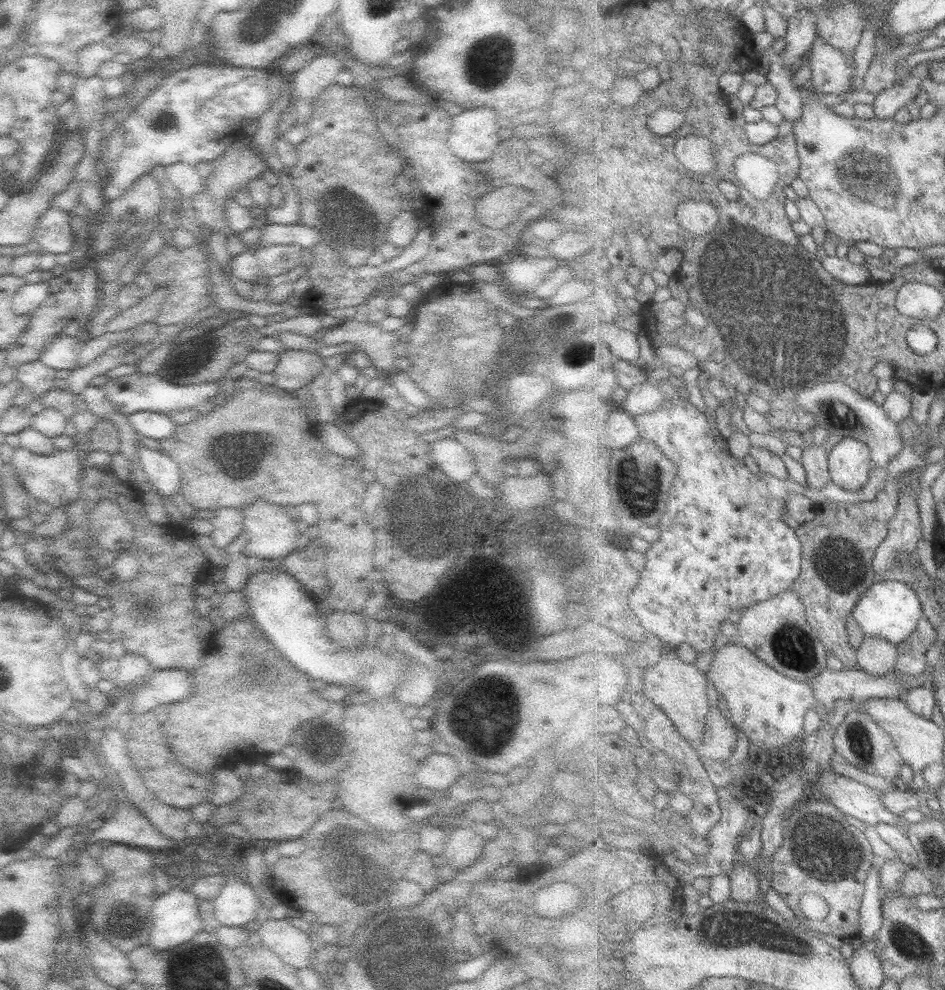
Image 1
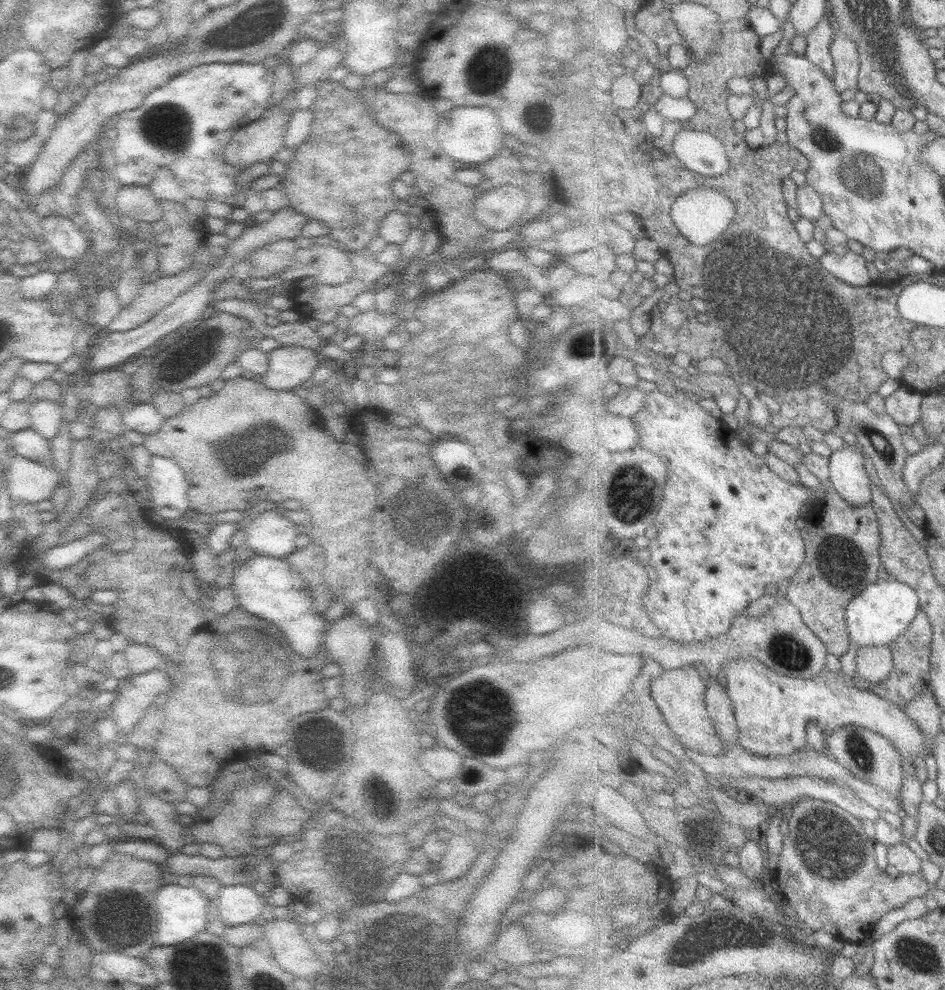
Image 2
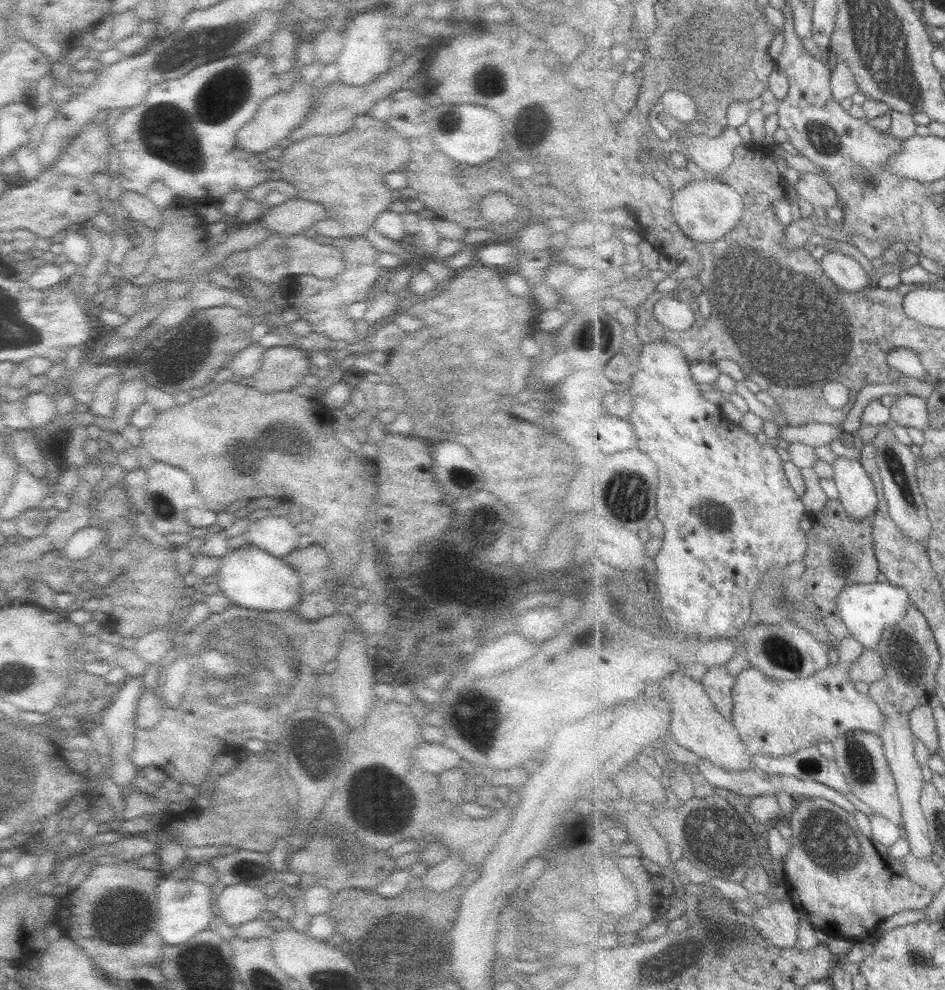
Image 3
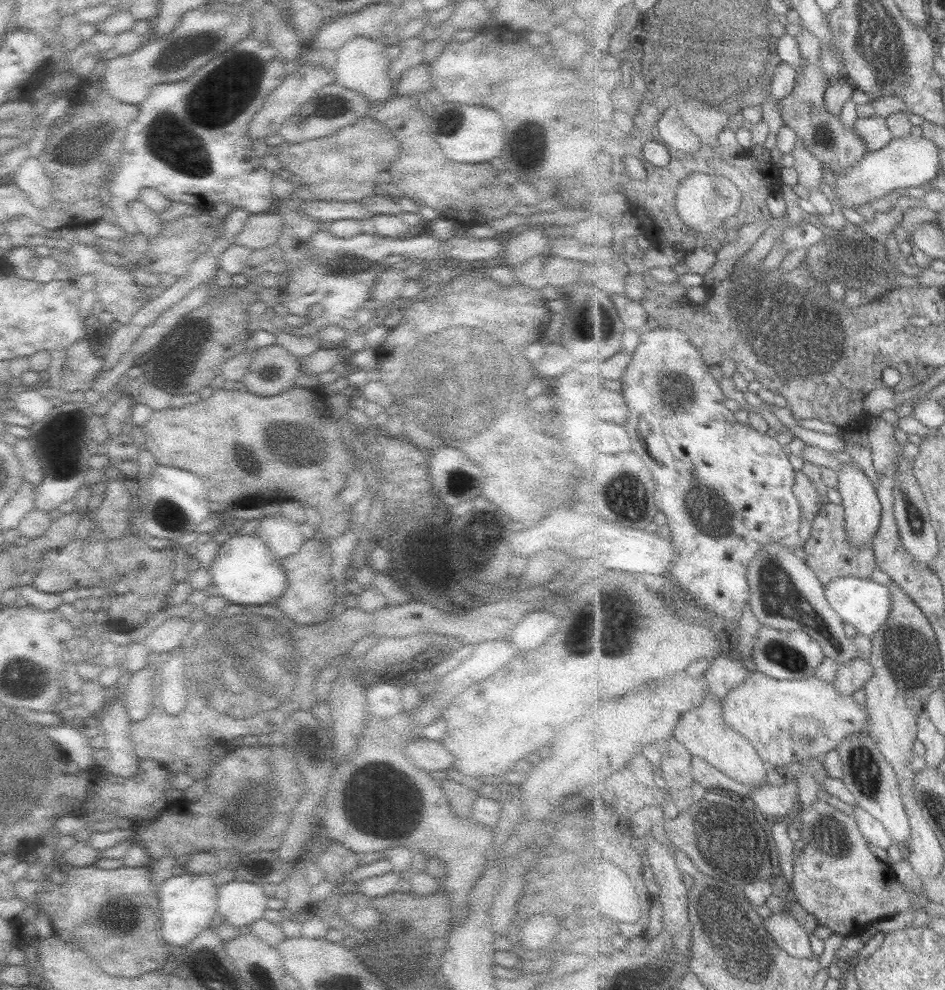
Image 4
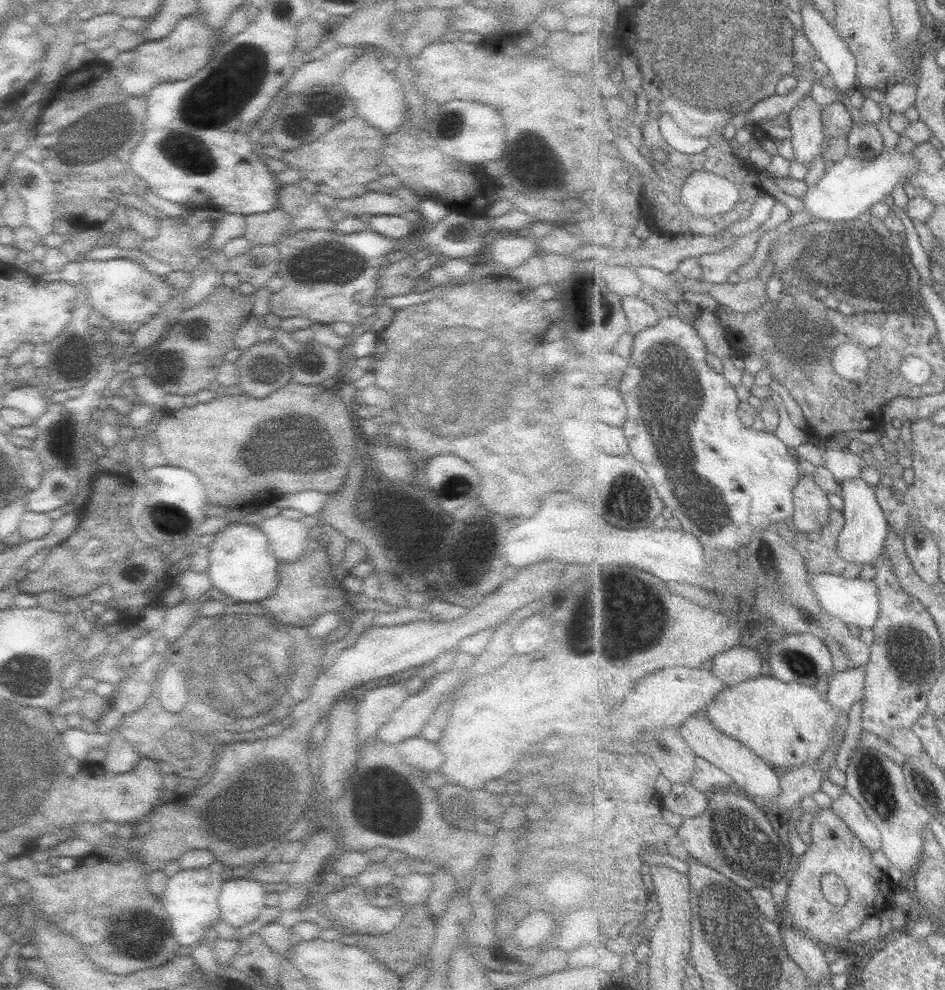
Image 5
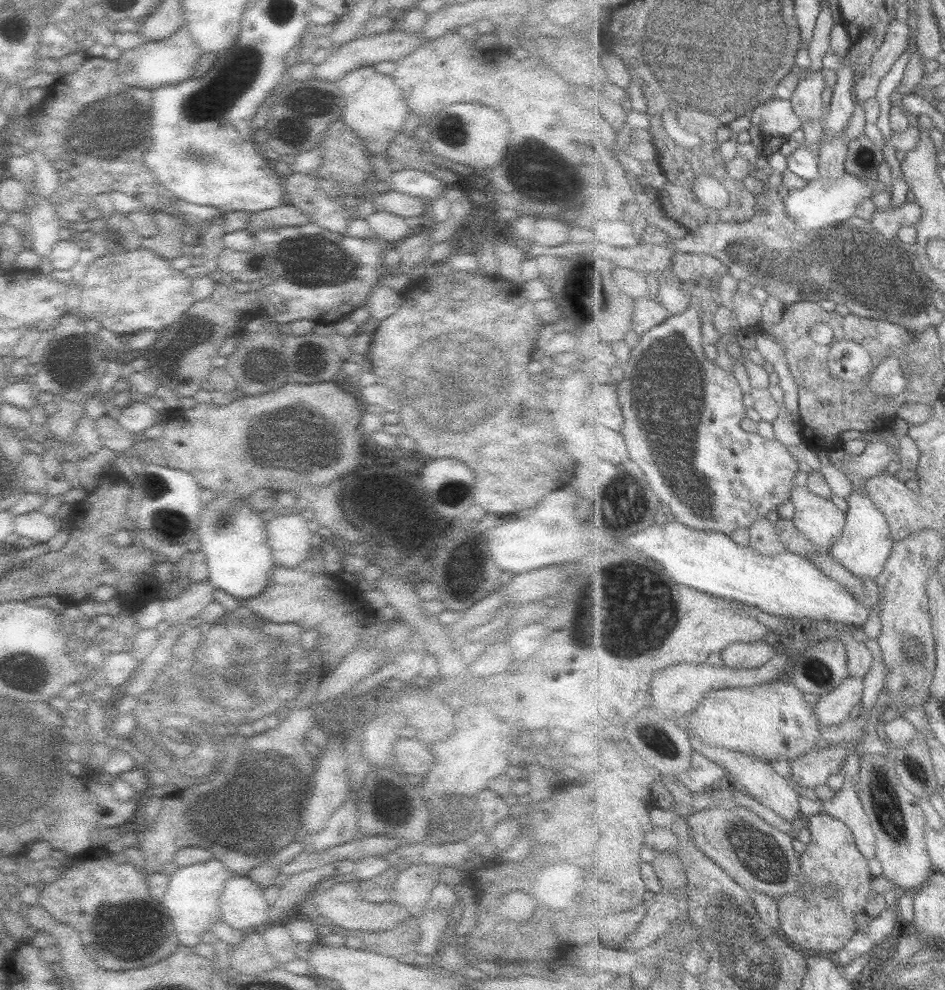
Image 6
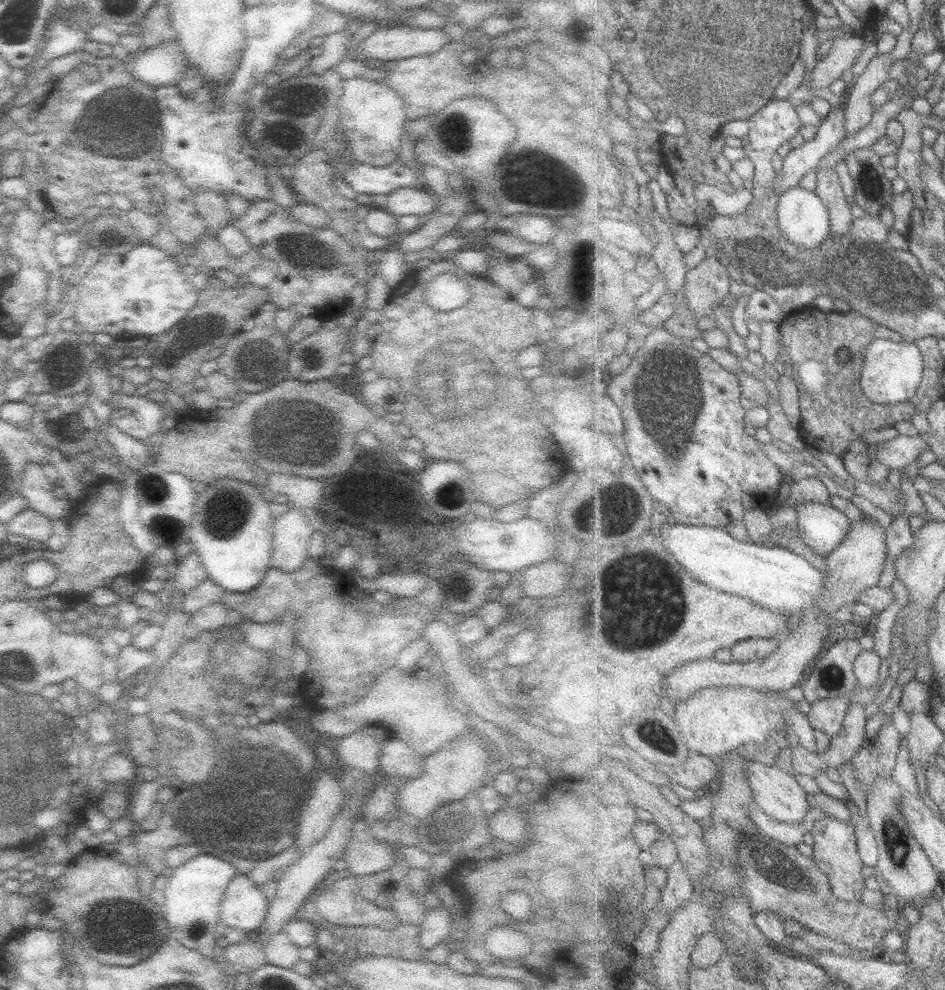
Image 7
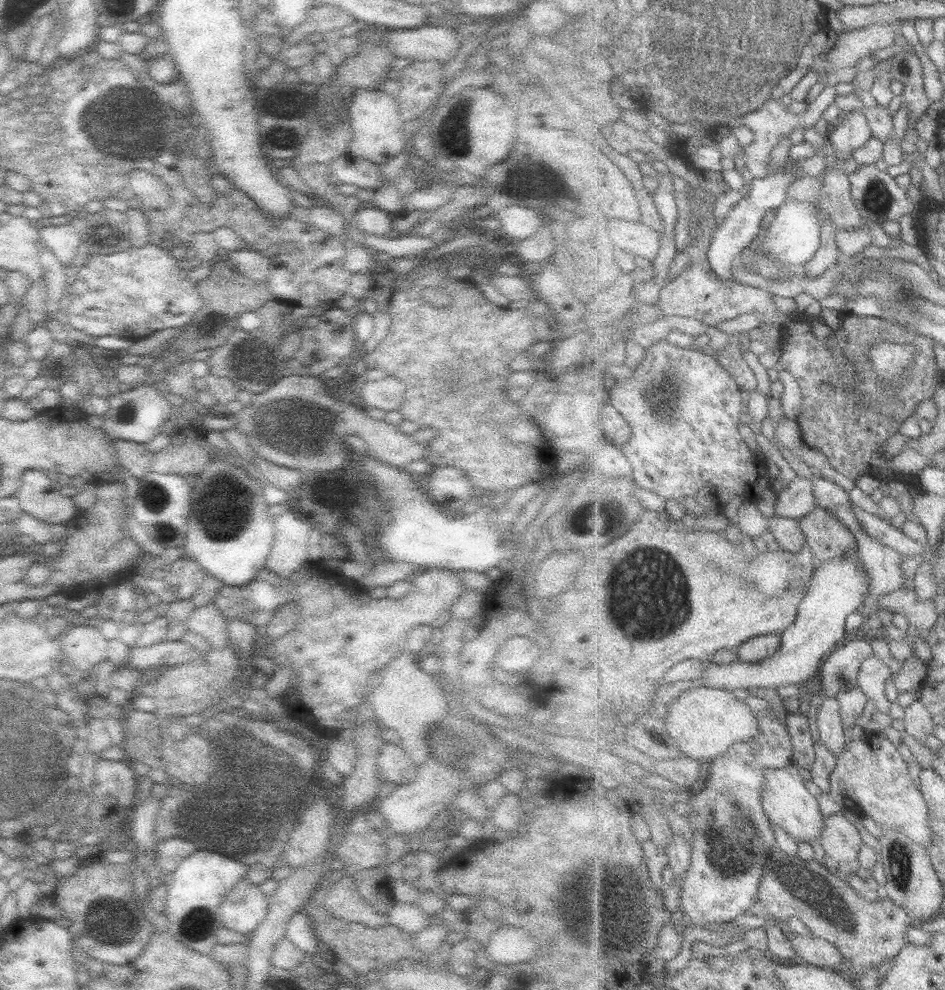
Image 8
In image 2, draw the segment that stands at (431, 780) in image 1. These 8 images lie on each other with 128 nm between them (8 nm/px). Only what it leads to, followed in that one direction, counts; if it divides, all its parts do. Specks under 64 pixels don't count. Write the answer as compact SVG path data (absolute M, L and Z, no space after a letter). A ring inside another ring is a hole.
M437 741L431 750L425 750L421 756L419 756L419 762L421 762L421 768L425 770L429 776L433 776L435 780L449 780L453 778L463 762L463 756L445 748L443 744L439 744Z

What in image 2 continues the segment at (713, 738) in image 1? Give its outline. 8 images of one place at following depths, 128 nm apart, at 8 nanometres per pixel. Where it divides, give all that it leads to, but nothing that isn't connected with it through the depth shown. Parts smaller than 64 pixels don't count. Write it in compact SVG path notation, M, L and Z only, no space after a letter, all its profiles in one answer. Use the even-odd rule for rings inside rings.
M709 680L709 692L707 692L706 705L709 716L714 720L720 737L733 744L738 740L738 722L736 710L729 698L728 688L719 684L717 680Z

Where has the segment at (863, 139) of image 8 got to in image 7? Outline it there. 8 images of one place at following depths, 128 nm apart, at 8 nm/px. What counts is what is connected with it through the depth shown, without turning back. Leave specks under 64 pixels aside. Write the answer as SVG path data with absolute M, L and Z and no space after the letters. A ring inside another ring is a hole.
M890 54L876 55L864 72L855 77L854 86L847 92L848 100L845 101L845 132L848 138L853 137L861 128L865 128L871 122L871 116L875 112L872 104L874 92L889 80L889 71L893 61Z

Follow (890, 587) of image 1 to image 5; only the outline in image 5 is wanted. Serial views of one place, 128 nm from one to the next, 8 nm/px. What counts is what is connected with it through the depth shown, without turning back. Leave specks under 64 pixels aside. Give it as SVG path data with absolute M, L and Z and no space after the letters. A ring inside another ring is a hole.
M815 574L808 578L813 594L823 610L846 622L849 627L873 629L880 619L880 596L874 580L863 581L857 578L845 578L843 575Z

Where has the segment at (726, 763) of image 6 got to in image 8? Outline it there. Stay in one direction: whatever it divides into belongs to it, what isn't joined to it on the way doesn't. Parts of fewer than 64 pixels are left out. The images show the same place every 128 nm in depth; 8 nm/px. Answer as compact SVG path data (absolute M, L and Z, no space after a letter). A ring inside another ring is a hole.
M791 763L785 768L768 768L765 774L766 786L762 792L764 796L762 804L772 823L783 828L787 836L799 844L820 840L825 830L826 819L823 818L821 808L819 808L817 796L807 790L805 779L799 774L799 767Z

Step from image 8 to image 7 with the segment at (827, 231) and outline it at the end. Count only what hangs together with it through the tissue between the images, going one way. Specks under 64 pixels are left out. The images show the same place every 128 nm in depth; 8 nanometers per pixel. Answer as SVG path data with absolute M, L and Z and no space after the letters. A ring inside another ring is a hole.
M835 169L816 171L817 183L815 191L824 200L829 209L833 236L848 234L853 218L849 202L843 194Z

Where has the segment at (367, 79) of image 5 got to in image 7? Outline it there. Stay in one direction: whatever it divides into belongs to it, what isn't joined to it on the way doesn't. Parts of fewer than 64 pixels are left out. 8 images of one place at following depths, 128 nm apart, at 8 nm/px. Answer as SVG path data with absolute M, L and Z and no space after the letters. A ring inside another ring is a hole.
M361 77L345 80L343 82L343 94L339 98L339 106L337 108L339 108L340 129L346 134L353 158L357 163L364 162L365 164L382 167L391 164L398 158L400 138L407 120L401 98L389 86L381 86L377 82L363 80Z

